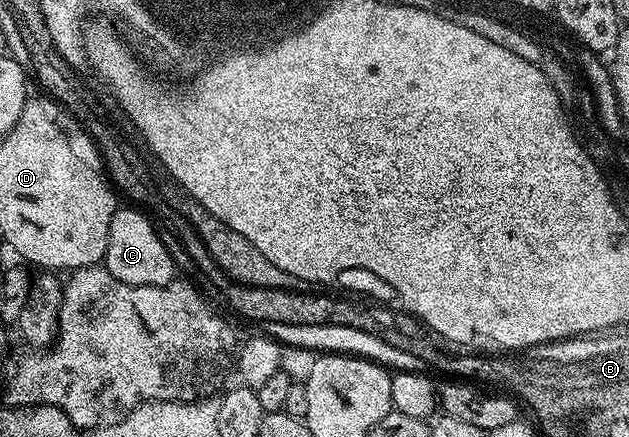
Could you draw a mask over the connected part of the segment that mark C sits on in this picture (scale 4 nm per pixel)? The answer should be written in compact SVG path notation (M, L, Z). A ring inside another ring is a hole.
M118 208L110 220L108 247L102 263L105 270L118 280L135 286L166 286L173 281L172 274L177 273L175 264L167 251L168 242L160 239L152 222L140 210Z

